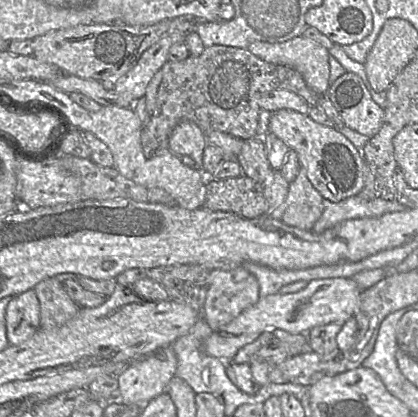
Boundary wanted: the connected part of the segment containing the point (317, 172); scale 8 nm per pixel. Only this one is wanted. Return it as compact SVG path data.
M281 109L272 113L269 132L297 153L300 168L323 199L338 202L361 191L366 165L361 149L357 149L335 127L318 124L307 114Z

